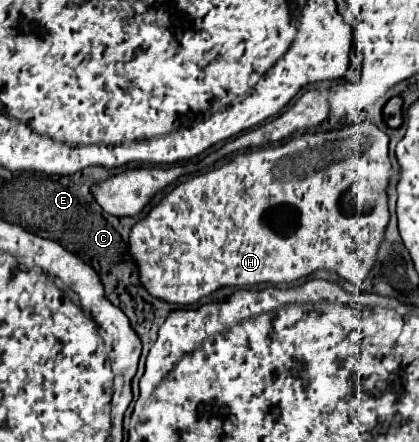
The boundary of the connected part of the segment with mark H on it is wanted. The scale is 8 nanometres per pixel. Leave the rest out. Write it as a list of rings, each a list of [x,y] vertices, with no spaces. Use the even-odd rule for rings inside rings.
[[[362,119],[356,125],[346,127],[346,129],[300,133],[300,135],[282,142],[282,145],[278,145],[278,147],[262,147],[262,149],[256,149],[256,151],[246,150],[235,153],[232,159],[228,159],[224,165],[214,167],[214,169],[210,169],[202,175],[190,177],[184,183],[176,185],[170,193],[166,193],[160,199],[158,205],[154,205],[144,215],[144,219],[140,219],[130,229],[128,255],[130,255],[132,263],[136,265],[140,287],[144,287],[154,299],[160,299],[160,301],[166,301],[166,303],[172,303],[172,305],[196,305],[202,297],[210,297],[212,293],[216,293],[222,287],[242,287],[244,289],[244,287],[256,287],[260,283],[276,283],[276,285],[292,283],[292,281],[298,281],[300,277],[306,277],[306,275],[320,271],[320,269],[334,271],[334,273],[338,273],[338,277],[342,281],[350,283],[352,287],[360,287],[366,281],[368,273],[372,271],[372,267],[376,263],[376,255],[378,255],[378,249],[384,241],[386,225],[390,221],[390,211],[388,211],[390,175],[392,175],[392,163],[390,163],[390,157],[388,157],[388,135],[368,119]]]

